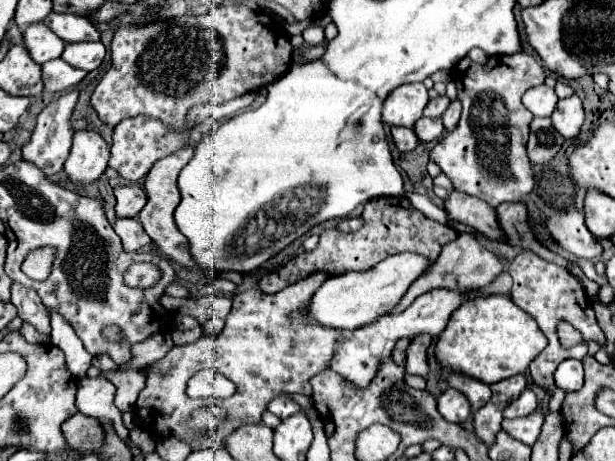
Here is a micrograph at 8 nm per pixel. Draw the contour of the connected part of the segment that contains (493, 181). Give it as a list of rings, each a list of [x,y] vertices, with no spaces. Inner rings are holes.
[[[516,53],[516,55],[496,55],[496,57],[490,57],[490,59],[488,59],[488,63],[484,63],[484,65],[478,65],[478,63],[470,61],[468,57],[464,57],[464,59],[462,59],[462,61],[460,61],[460,63],[458,63],[454,69],[452,69],[452,73],[450,73],[450,75],[452,75],[452,79],[454,79],[456,87],[458,87],[458,99],[462,101],[462,107],[464,107],[464,109],[462,109],[462,117],[460,117],[460,123],[456,125],[456,129],[454,129],[454,131],[450,131],[450,133],[448,133],[448,135],[446,135],[446,137],[444,137],[444,139],[442,139],[442,141],[440,141],[440,143],[434,147],[434,149],[432,149],[432,153],[430,153],[430,159],[432,159],[432,161],[436,161],[436,163],[440,165],[440,169],[442,169],[442,171],[446,173],[446,177],[452,181],[452,185],[454,185],[454,189],[456,189],[456,191],[464,191],[464,193],[468,193],[468,195],[472,195],[472,197],[484,199],[484,201],[486,201],[490,207],[496,207],[496,205],[500,205],[500,203],[504,203],[504,201],[510,201],[510,203],[512,203],[512,201],[520,201],[520,199],[524,199],[524,197],[526,197],[526,195],[528,195],[528,193],[534,189],[534,173],[532,173],[532,163],[530,163],[530,159],[528,159],[528,155],[526,155],[526,141],[528,141],[528,131],[530,131],[532,113],[530,113],[530,111],[528,111],[528,109],[522,105],[522,101],[520,101],[520,99],[522,99],[522,95],[524,95],[524,91],[526,91],[528,87],[536,87],[536,85],[542,85],[542,83],[544,83],[544,79],[546,79],[546,71],[544,71],[544,67],[542,67],[542,65],[540,65],[540,63],[538,63],[538,61],[536,61],[532,55],[526,55],[526,53]],[[500,149],[508,149],[508,153],[506,153],[506,159],[504,159],[502,163],[500,163],[500,155],[496,153],[496,151],[500,151]]]

